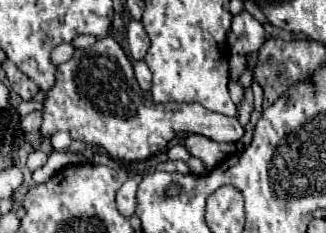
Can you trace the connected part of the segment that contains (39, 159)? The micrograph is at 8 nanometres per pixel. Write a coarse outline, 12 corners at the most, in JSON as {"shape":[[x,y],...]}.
{"shape":[[34,150],[28,156],[28,168],[42,168],[48,160],[48,154]]}

